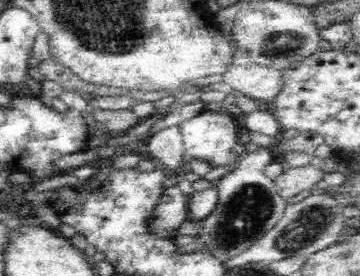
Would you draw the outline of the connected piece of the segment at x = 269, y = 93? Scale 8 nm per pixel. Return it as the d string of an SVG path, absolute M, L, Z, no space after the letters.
M235 47L234 61L223 73L223 82L228 83L235 93L272 101L282 87L281 70L256 64L241 48Z

